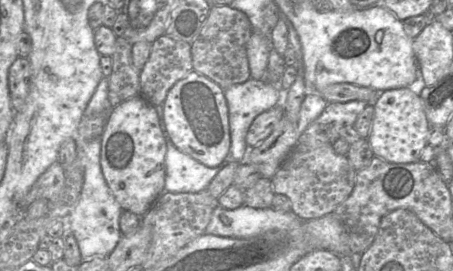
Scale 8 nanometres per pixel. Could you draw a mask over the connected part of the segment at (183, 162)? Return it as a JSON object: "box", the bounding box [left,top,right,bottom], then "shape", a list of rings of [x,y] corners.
{"box":[160,127,231,193],"shape":[[[160,127],[167,146],[165,156],[165,185],[167,192],[195,193],[207,188],[215,175],[229,162],[231,157],[216,167],[208,167],[186,153],[178,150],[166,129]]]}

